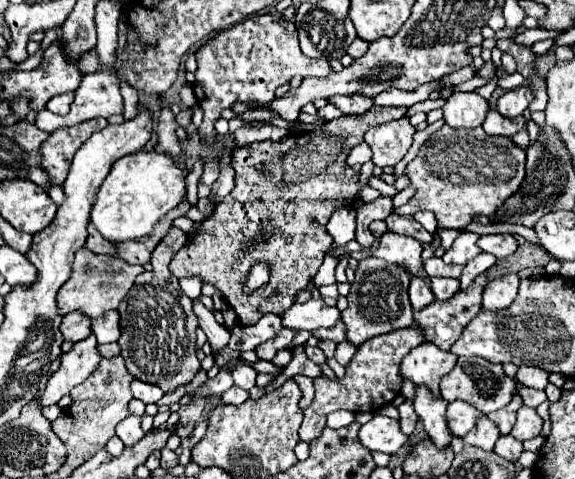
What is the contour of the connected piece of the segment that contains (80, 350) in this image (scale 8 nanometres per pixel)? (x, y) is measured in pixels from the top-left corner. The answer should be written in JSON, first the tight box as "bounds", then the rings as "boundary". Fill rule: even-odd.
{"bounds":[36,336,100,406],"boundary":[[[88,336],[82,342],[76,342],[68,354],[62,354],[60,368],[48,378],[44,392],[36,396],[38,406],[56,404],[62,396],[66,396],[74,386],[84,382],[100,362],[100,354],[96,350],[94,336]]]}

